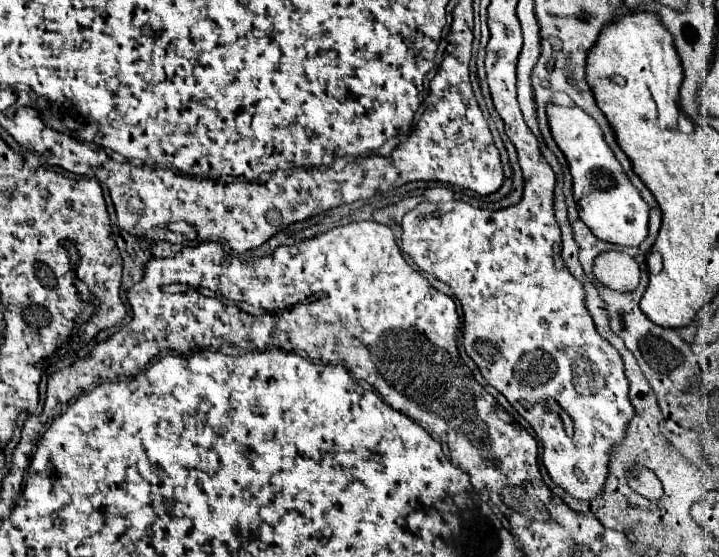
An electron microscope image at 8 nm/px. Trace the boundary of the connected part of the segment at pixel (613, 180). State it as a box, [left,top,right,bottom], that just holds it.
[546,104,650,246]

